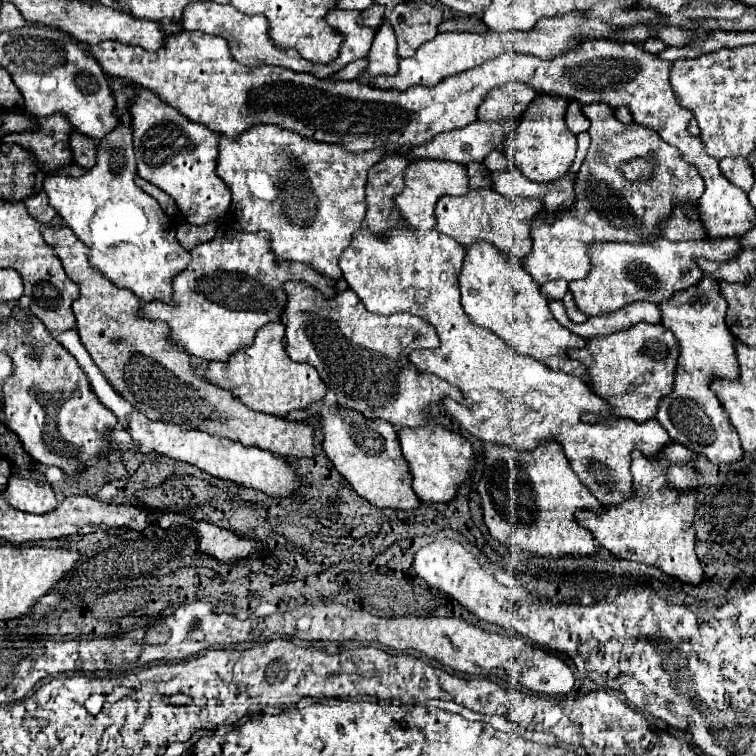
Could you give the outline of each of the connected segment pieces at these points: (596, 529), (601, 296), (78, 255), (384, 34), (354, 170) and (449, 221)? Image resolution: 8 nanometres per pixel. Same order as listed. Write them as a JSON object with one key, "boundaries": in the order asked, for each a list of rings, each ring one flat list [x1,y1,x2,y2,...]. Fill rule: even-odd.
{"boundaries":[[[669,442,657,456,647,458,643,452,631,452,633,464,633,496,631,502,609,504,603,506,603,512,593,510,579,510,577,522,585,526,601,546,605,546,617,558,637,560,649,566,657,566,665,570,665,574,675,576,689,584,699,584,703,580,703,568,695,556,695,528,693,528,693,514,697,502,697,490,675,490,667,482,667,468,669,466,693,466,695,452,685,448,679,442]],[[735,238,723,240,691,240,691,242,671,242,655,240,651,244,629,244,629,242,597,242,593,244,591,272,583,280,569,282,569,290,577,306,587,314,609,314,617,308,623,308,637,300,647,300,659,304,667,300,673,292,691,288,701,278,701,270,693,264,693,258,703,256,709,260,727,260,739,252]],[[67,224,47,226,43,230,43,238,61,258,65,274,79,286,79,298,73,302,73,314,83,346,103,376,133,404,133,408,151,418,201,428,209,434,231,438,245,446,265,448,277,456,313,456,311,426,249,410,233,398,231,392,205,382,203,376,195,376,189,354,167,338,167,326,141,318,137,314,139,298,125,288,117,288,111,280,103,278,89,266,89,248]],[[387,16,383,18,383,24,377,30,373,48,367,58,369,58,369,68,365,70,363,76,369,76,369,72,385,72,385,74,397,72,397,64,399,64,397,40,395,40,395,32]],[[253,124,235,138,221,134,215,172,231,190,231,210,227,210,227,224,239,232,269,232,271,248,277,260,303,262,315,268,319,274,337,280,341,278,337,264,341,252,351,244,353,232,365,218,367,172,385,154,385,146,353,154,339,144,309,140,293,130,285,130,273,124]],[[477,188,469,190,465,196,441,196,435,208,437,216,437,230,455,238,459,244,469,246,479,238,497,246,505,256,513,262,521,262,525,254,531,252,531,236,529,224,531,218,543,208,543,202,537,198,513,198,501,196,493,188]]]}

